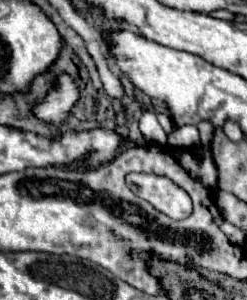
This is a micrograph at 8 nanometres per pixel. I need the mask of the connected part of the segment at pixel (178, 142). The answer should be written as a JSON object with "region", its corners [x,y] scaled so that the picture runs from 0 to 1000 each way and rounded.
{"region":[[[717,420],[684,453],[676,480],[709,493],[773,493],[806,480],[806,433],[798,420]]]}

